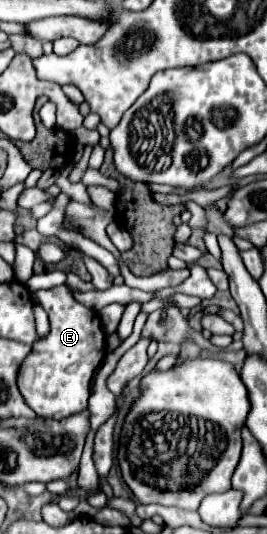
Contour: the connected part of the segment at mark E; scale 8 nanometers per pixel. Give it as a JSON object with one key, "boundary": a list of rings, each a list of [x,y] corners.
{"boundary":[[[61,284],[49,290],[39,290],[37,298],[49,316],[49,334],[33,342],[29,356],[17,372],[17,388],[27,406],[41,418],[61,420],[87,408],[91,378],[105,358],[105,332],[95,310],[79,304],[71,288]]]}

